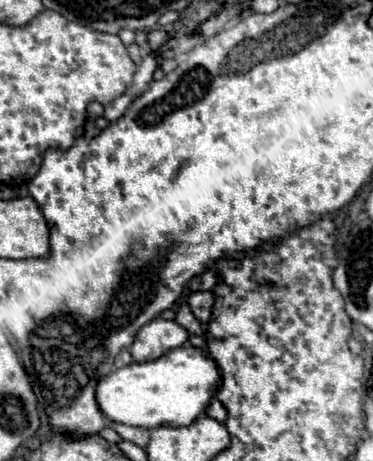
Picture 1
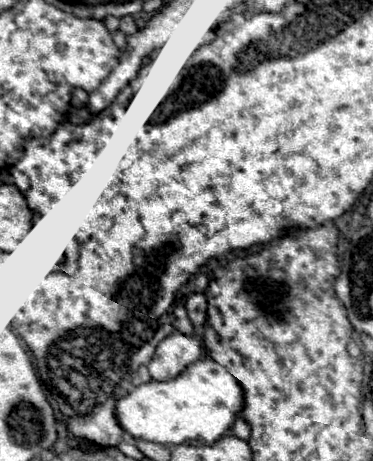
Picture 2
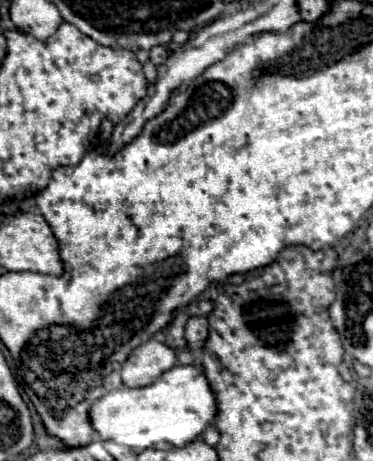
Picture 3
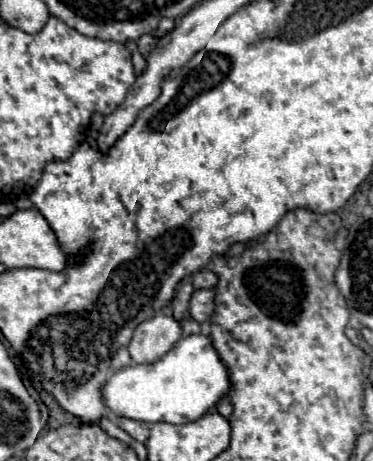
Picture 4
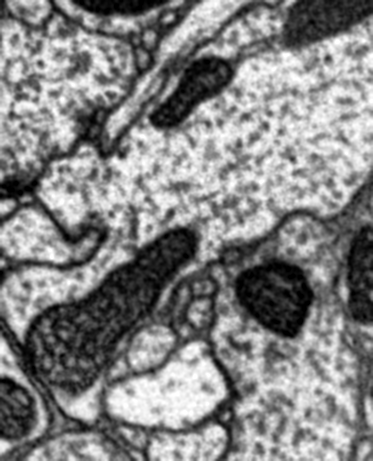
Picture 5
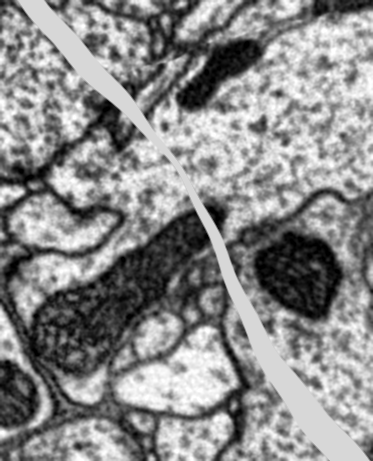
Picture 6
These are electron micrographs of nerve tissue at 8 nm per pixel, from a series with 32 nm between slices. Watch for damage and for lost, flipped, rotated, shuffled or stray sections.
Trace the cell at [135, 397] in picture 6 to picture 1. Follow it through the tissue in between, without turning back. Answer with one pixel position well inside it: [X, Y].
[173, 392]

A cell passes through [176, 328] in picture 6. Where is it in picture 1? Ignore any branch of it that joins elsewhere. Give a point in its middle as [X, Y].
[159, 337]

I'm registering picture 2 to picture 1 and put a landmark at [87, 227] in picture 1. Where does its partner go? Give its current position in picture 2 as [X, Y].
[94, 227]

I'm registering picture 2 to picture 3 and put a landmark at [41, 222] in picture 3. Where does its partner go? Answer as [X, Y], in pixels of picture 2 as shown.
[16, 196]

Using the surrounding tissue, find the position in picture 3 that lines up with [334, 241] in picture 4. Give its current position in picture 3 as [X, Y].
[332, 275]

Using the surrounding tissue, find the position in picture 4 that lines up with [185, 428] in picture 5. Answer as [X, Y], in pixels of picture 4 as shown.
[187, 421]

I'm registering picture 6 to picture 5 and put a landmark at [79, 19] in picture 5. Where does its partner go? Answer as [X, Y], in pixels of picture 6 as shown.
[97, 0]

